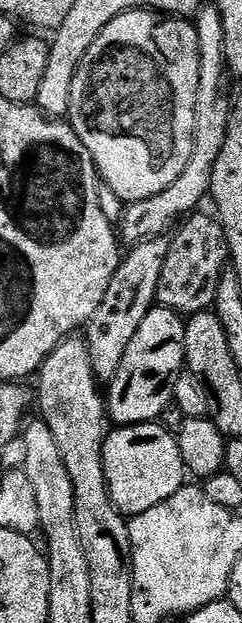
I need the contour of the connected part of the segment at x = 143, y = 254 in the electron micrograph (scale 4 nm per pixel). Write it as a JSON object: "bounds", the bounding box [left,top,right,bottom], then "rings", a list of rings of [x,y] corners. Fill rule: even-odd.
{"bounds":[85,235,171,384],"rings":[[[166,235],[154,236],[152,240],[142,240],[141,243],[134,245],[130,249],[131,253],[128,255],[126,253],[120,259],[119,266],[114,272],[113,281],[109,284],[109,289],[106,291],[105,298],[102,299],[101,306],[94,312],[94,318],[88,321],[85,328],[85,339],[90,354],[90,364],[93,366],[96,380],[100,383],[109,384],[112,378],[116,376],[129,342],[132,341],[133,335],[136,334],[149,310],[154,307],[161,270],[164,269],[164,260],[170,245],[171,241]]]}

